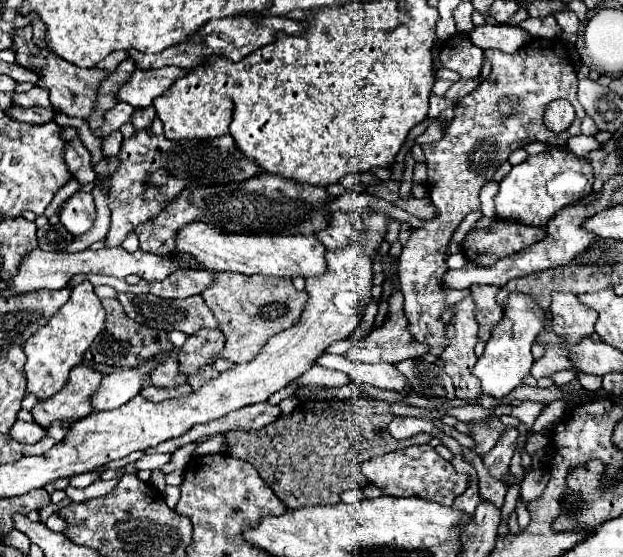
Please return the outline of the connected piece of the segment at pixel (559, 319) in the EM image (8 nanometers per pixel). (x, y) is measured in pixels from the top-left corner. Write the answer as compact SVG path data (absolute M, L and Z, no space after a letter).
M554 293L550 313L552 329L568 341L580 341L582 337L590 337L594 333L594 321L598 319L594 309L582 305L572 293Z

